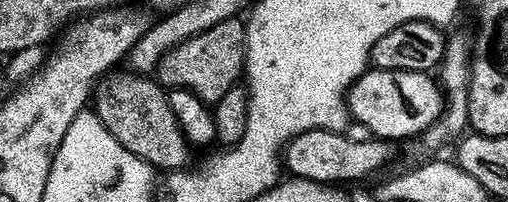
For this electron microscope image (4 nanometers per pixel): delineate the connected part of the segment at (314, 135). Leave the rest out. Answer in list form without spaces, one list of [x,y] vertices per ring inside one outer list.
[[[303,131],[300,135],[293,135],[288,140],[283,152],[282,163],[293,176],[300,176],[312,182],[347,185],[354,179],[364,179],[371,171],[376,171],[379,167],[384,167],[392,159],[393,144],[387,139],[370,137],[366,141],[350,141],[346,133],[340,131]]]

